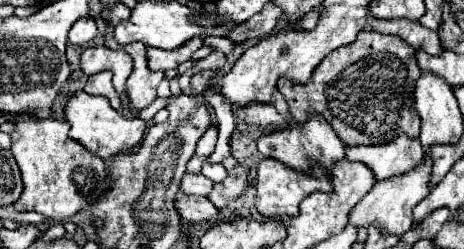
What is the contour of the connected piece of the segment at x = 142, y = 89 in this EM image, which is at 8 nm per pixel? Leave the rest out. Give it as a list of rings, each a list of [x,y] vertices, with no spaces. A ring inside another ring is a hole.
[[[129,43],[121,49],[125,49],[133,57],[133,71],[125,83],[125,93],[131,109],[137,113],[157,99],[157,85],[161,83],[163,73],[149,71],[145,63],[147,47],[143,43]]]

